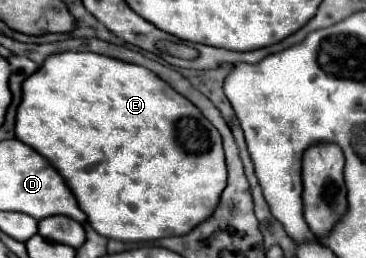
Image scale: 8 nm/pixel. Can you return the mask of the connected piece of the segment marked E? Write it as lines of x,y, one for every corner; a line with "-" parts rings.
90,51
50,55
22,85
16,137
44,155
66,179
88,223
118,241
152,241
186,235
216,209
226,187
226,159
218,129
150,69

